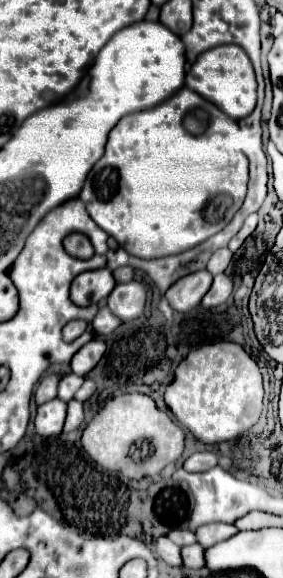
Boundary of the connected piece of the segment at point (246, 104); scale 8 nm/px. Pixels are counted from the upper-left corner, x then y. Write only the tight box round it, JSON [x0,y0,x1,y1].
[185,45,257,119]

